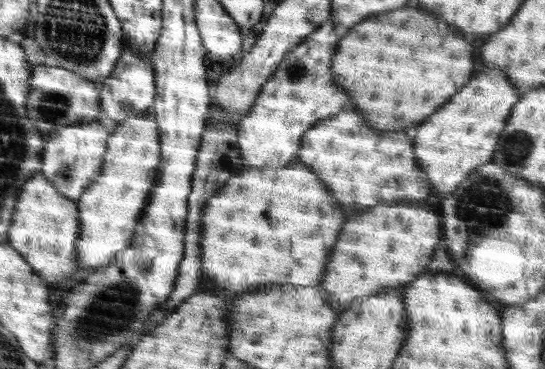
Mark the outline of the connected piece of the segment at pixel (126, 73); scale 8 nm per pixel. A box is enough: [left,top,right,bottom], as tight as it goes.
[98,50,155,126]

